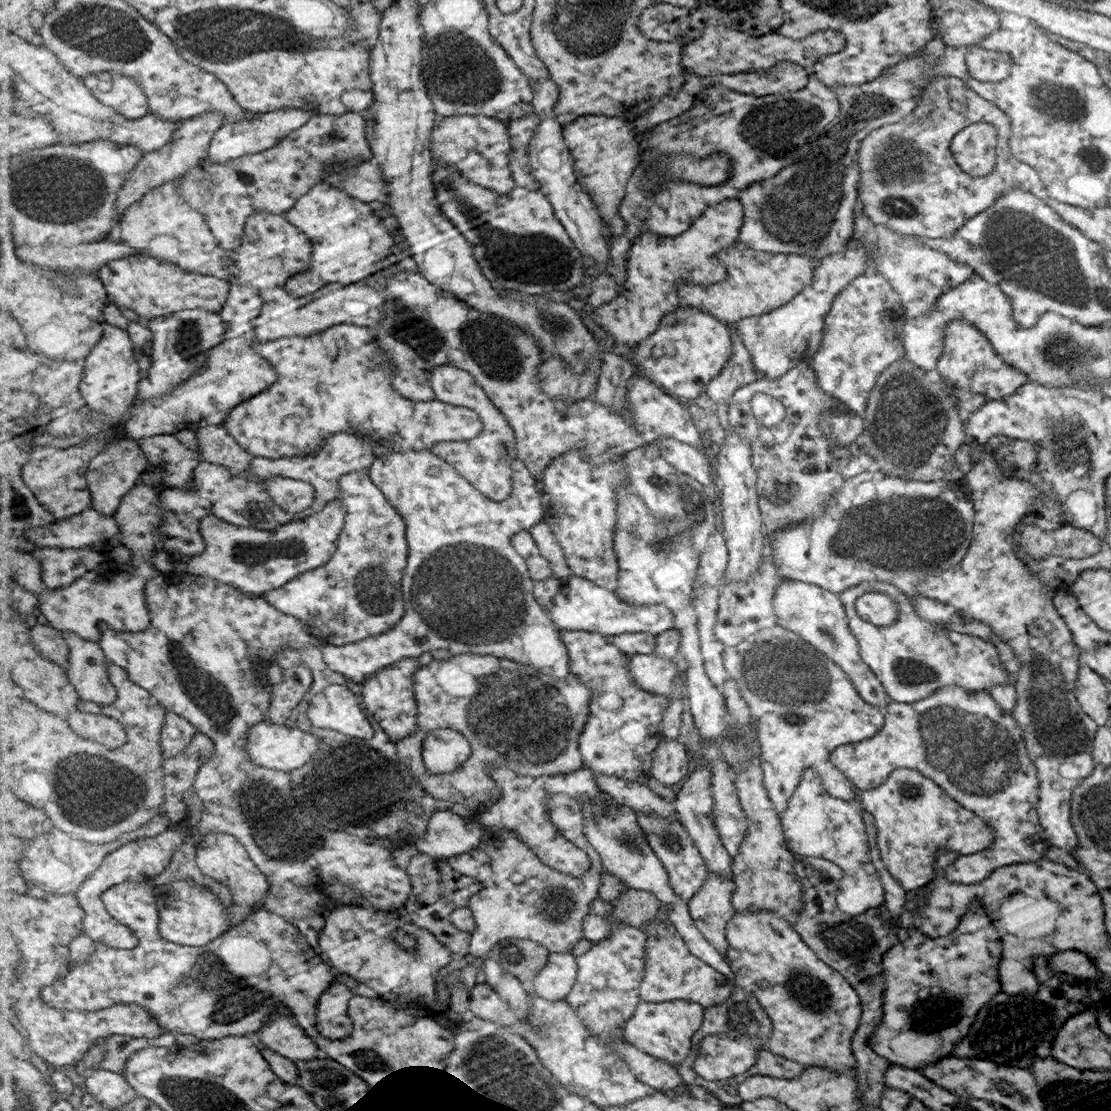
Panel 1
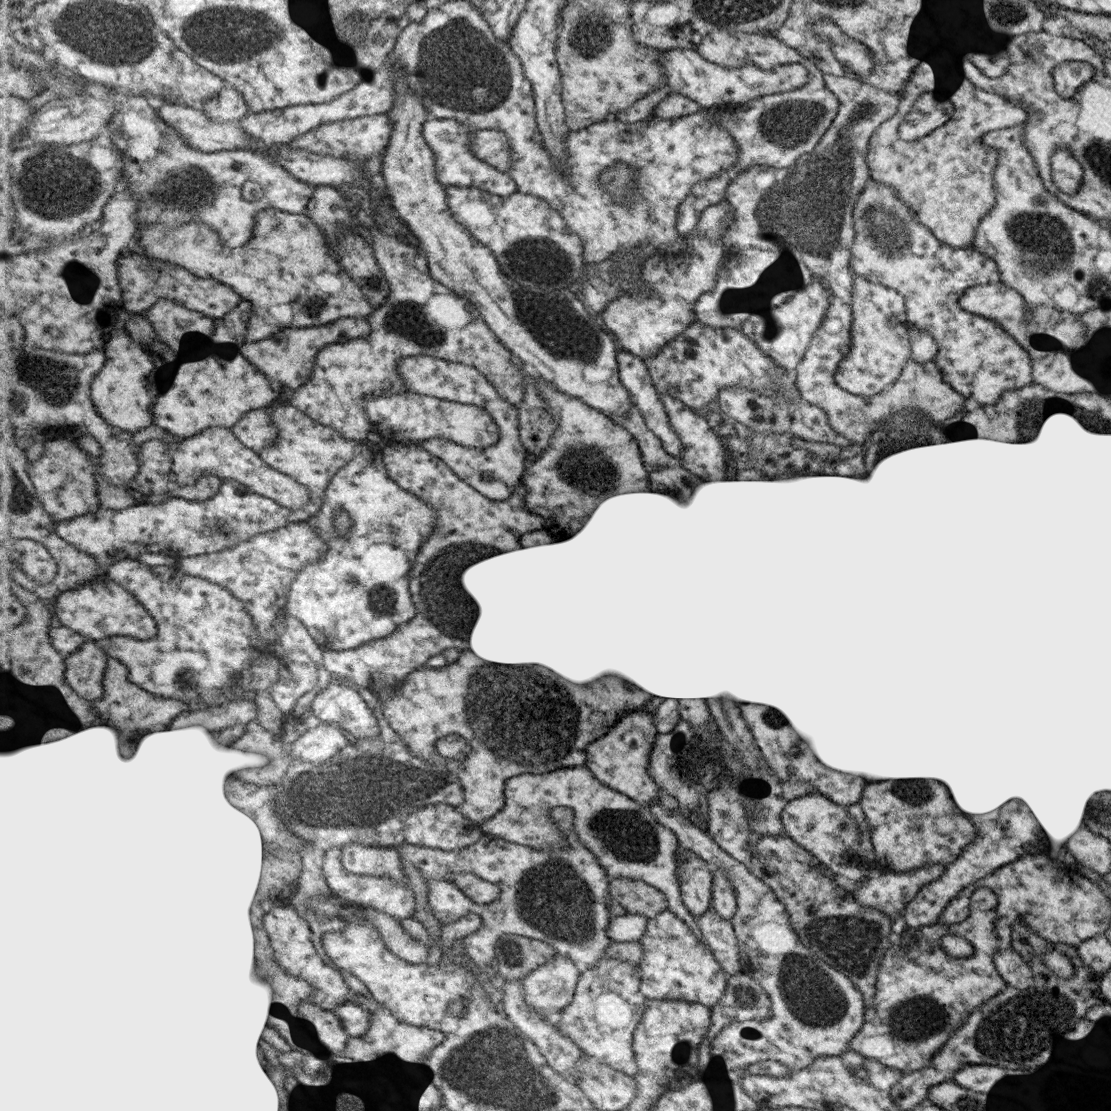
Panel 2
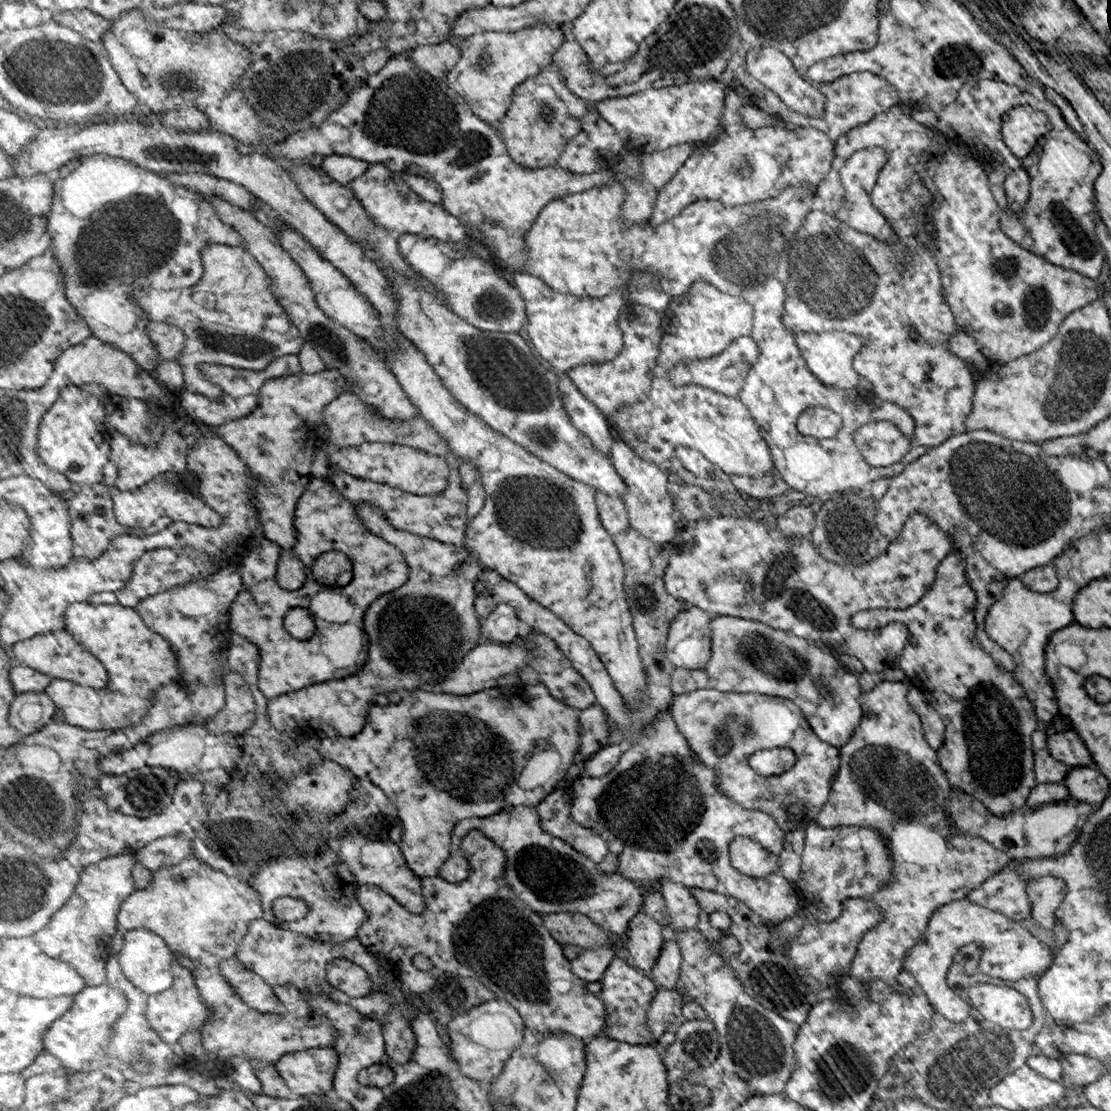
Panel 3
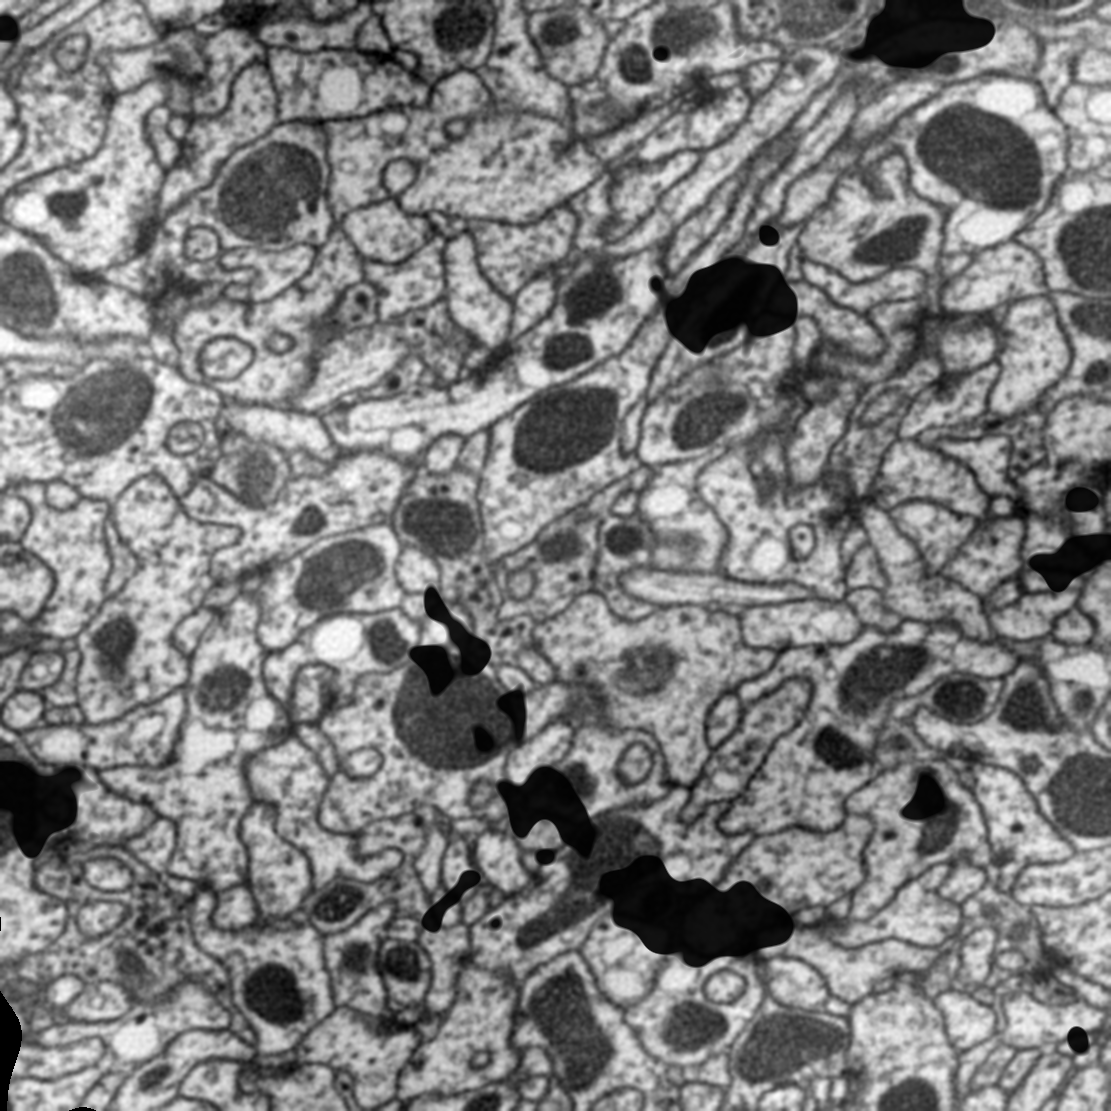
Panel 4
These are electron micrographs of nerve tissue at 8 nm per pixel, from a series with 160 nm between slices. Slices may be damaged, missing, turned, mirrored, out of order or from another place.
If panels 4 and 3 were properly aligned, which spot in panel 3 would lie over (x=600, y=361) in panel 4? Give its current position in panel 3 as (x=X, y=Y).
(x=508, y=447)

